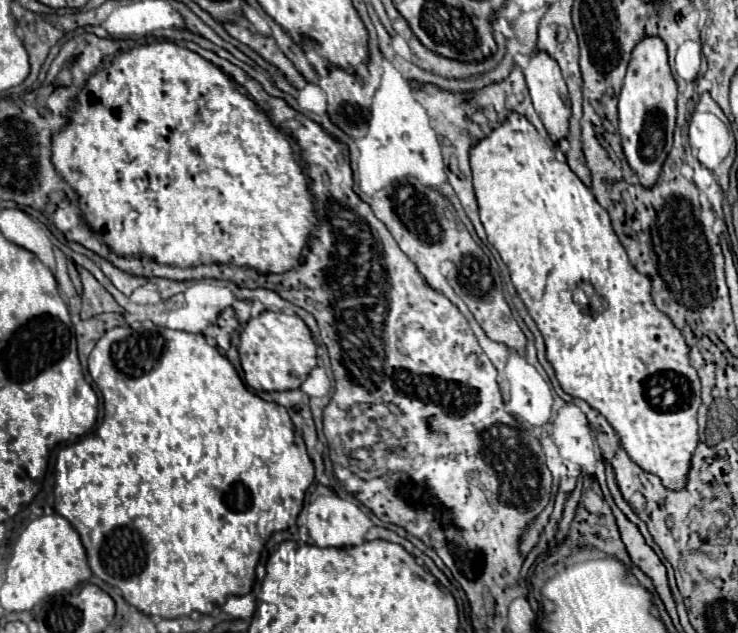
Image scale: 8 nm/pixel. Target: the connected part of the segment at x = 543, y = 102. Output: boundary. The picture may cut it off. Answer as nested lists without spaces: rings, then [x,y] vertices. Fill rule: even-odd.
[[[535,52],[529,66],[525,68],[525,80],[533,98],[533,106],[545,126],[545,130],[549,132],[549,136],[559,142],[563,138],[567,138],[569,132],[569,120],[571,120],[571,102],[569,102],[569,92],[565,86],[565,80],[561,76],[559,64],[555,60],[551,60],[545,52]]]

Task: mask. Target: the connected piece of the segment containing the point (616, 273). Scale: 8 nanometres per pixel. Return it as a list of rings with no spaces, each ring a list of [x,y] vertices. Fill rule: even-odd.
[[[511,114],[499,128],[495,128],[485,140],[481,140],[473,150],[471,150],[471,170],[473,170],[473,186],[475,186],[475,196],[479,202],[479,214],[481,214],[481,222],[485,226],[487,232],[487,240],[489,244],[499,252],[499,256],[503,258],[503,262],[509,268],[511,274],[511,282],[517,290],[517,294],[521,296],[521,300],[527,306],[529,316],[535,320],[539,332],[543,334],[545,340],[545,348],[547,348],[547,360],[551,362],[555,376],[561,384],[561,388],[571,394],[573,398],[581,398],[585,400],[591,408],[599,410],[599,414],[611,424],[611,428],[615,430],[615,434],[619,436],[619,446],[627,452],[627,456],[631,456],[631,460],[635,464],[639,464],[639,468],[643,468],[645,472],[651,472],[655,476],[661,478],[661,484],[671,490],[671,492],[679,492],[687,486],[689,482],[689,472],[691,472],[691,456],[695,454],[695,448],[699,444],[699,434],[697,434],[697,410],[701,406],[701,384],[699,384],[699,376],[695,372],[695,368],[689,364],[689,344],[685,342],[683,334],[679,332],[679,328],[675,328],[675,324],[671,324],[669,316],[663,316],[663,312],[659,312],[659,308],[655,306],[655,302],[651,300],[651,280],[647,276],[643,276],[641,272],[637,272],[633,268],[633,264],[627,258],[625,248],[621,246],[617,234],[613,232],[611,226],[611,218],[607,214],[607,210],[595,200],[595,196],[591,194],[591,190],[571,172],[571,168],[565,162],[559,162],[555,158],[553,148],[537,134],[537,130],[533,128],[533,124],[529,120],[525,120],[519,114]],[[581,282],[591,282],[593,288],[597,290],[599,296],[603,296],[607,300],[607,308],[601,314],[593,314],[591,308],[585,304],[575,304],[573,300],[573,290],[575,286],[579,286]]]

